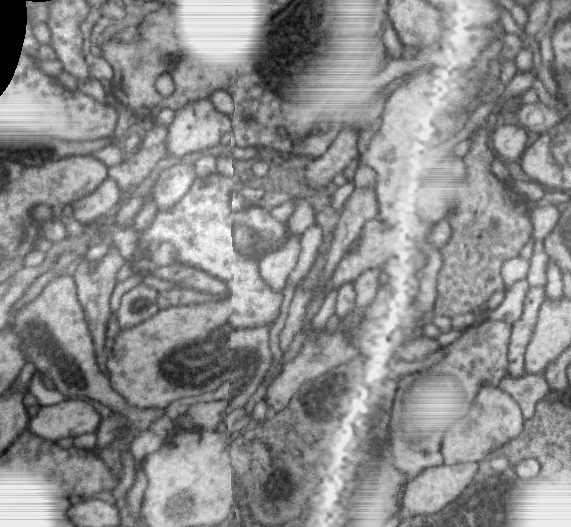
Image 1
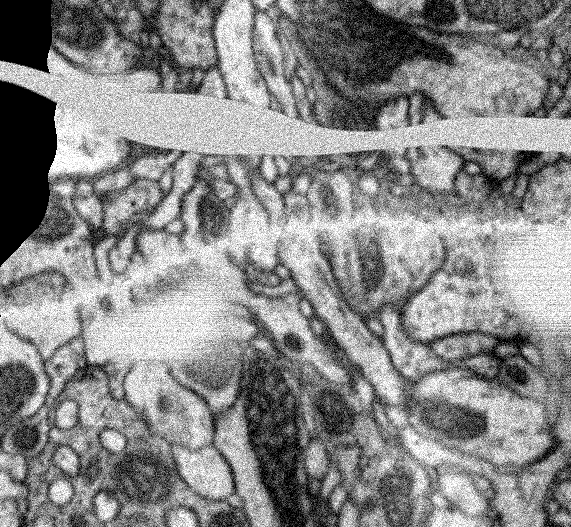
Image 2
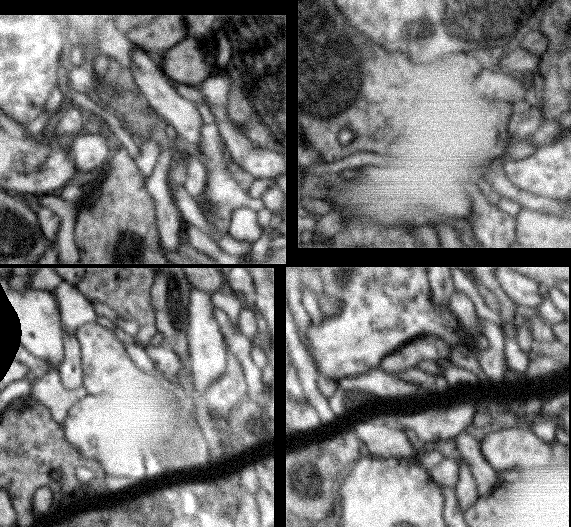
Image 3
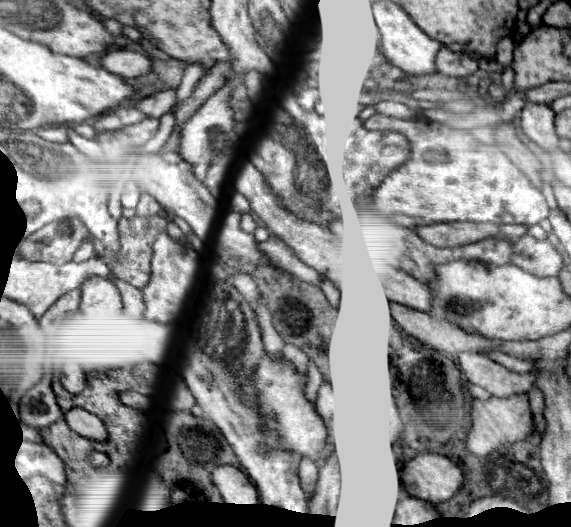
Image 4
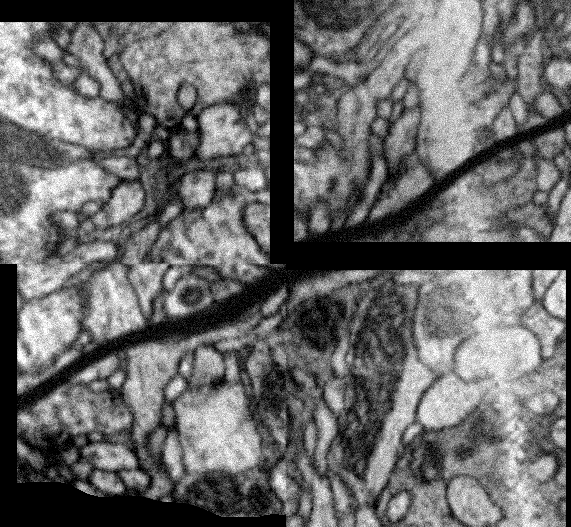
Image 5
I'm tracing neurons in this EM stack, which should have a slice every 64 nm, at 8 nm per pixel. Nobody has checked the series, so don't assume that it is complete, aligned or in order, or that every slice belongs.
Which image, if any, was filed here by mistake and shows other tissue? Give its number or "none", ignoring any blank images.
none

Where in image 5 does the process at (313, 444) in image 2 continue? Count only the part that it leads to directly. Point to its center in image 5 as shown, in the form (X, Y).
(333, 394)

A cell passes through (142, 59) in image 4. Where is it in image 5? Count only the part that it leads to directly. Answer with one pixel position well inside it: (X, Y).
(562, 74)

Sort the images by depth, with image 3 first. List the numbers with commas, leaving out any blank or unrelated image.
3, 1, 5, 2, 4

